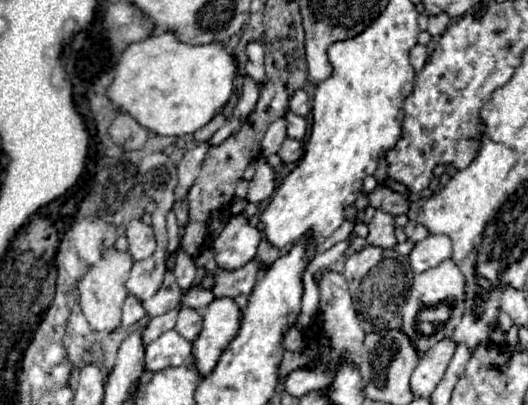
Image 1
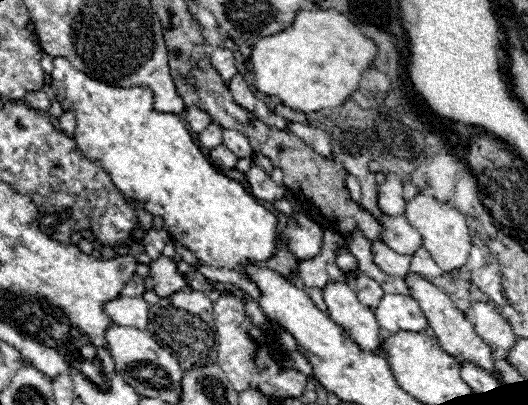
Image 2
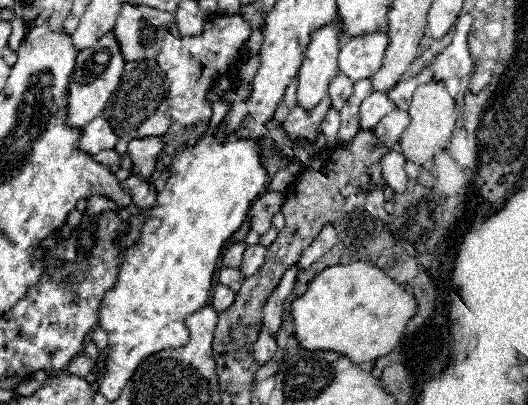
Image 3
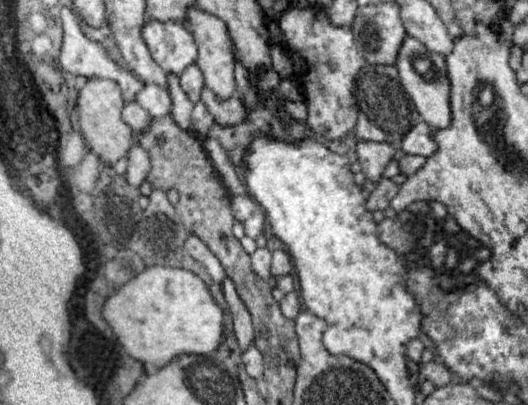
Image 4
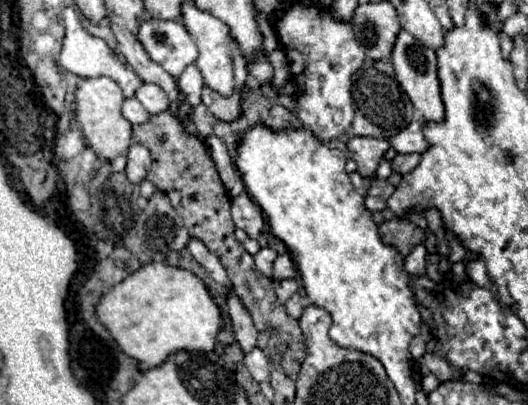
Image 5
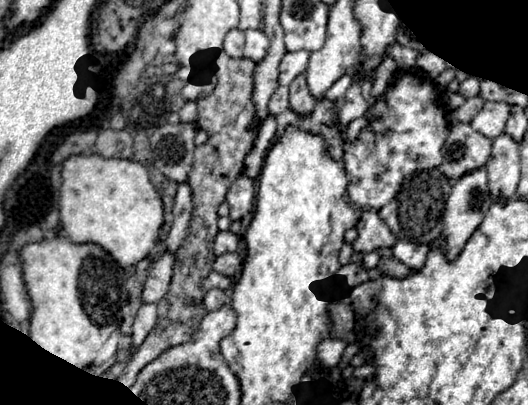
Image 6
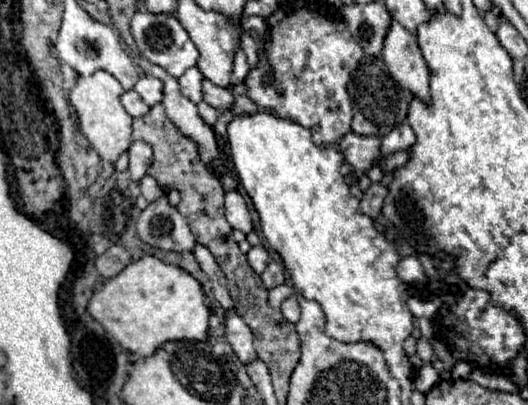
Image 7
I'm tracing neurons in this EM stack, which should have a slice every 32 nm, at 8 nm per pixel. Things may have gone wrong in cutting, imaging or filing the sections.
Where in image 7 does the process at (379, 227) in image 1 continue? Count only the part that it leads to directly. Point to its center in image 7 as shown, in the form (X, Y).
(360, 152)

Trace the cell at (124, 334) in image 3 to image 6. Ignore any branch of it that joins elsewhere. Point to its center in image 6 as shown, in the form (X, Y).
(282, 297)

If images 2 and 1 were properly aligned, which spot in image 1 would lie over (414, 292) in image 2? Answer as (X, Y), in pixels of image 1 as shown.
(145, 338)

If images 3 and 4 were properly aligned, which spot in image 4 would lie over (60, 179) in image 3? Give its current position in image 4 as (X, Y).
(462, 183)

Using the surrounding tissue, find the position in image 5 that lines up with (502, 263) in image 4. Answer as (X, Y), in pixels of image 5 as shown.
(496, 266)

